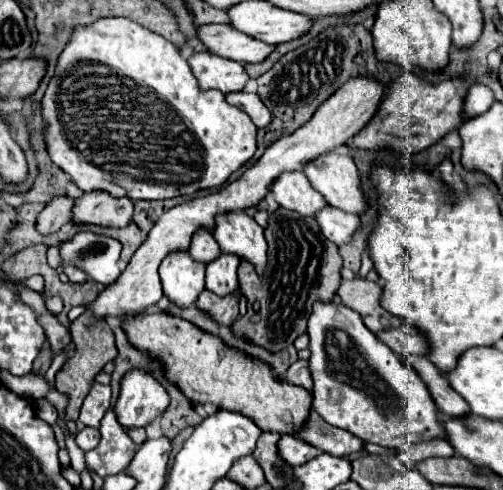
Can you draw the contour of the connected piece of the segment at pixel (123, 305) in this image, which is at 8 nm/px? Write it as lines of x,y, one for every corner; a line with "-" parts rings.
350,78
334,96
330,96
316,110
316,114
314,114
314,118
310,122
306,122
294,134
284,136
284,138
276,140
274,144
270,144
266,148
266,152
262,154
262,158
254,166
250,166
238,180
230,182
228,186
224,186
216,194
208,194
208,196
200,196
200,198
188,200
188,202
184,202
180,206
174,206
172,210
164,212
156,220
152,230
148,232
146,242
132,256
130,264
126,266
126,270
122,272
118,282
110,284
96,298
96,302
90,304
90,310
98,318
106,318
108,314
122,318
126,314
138,314
138,312
144,312
148,306
154,306
162,298
162,284
160,284
160,276
158,276
158,266
168,254
186,252
190,248
192,236
200,228
206,228
206,230
212,232
214,230
214,220
216,220
218,214
222,214
222,212
240,212
240,210
258,206
260,200
266,198
266,194
270,192
274,180
282,172
304,170
304,166
314,162
316,156
332,152
340,144
344,144
348,138
356,136
370,122
370,118
376,114
378,104
380,104
384,94
386,94
386,86
376,82
376,80

